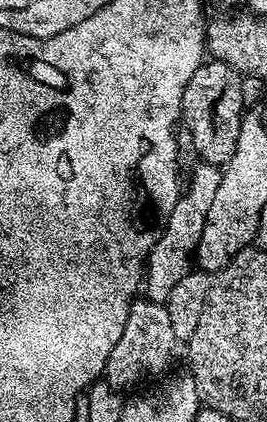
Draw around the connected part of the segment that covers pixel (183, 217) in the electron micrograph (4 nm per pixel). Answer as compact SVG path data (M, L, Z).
M200 162L191 174L190 183L182 188L179 199L173 205L166 223L163 224L159 239L147 258L145 268L145 295L155 303L166 304L169 293L173 293L173 285L181 281L188 271L192 270L191 251L195 250L199 241L204 240L203 230L209 208L213 205L213 197L217 197L217 185L221 185L223 176L220 168Z

